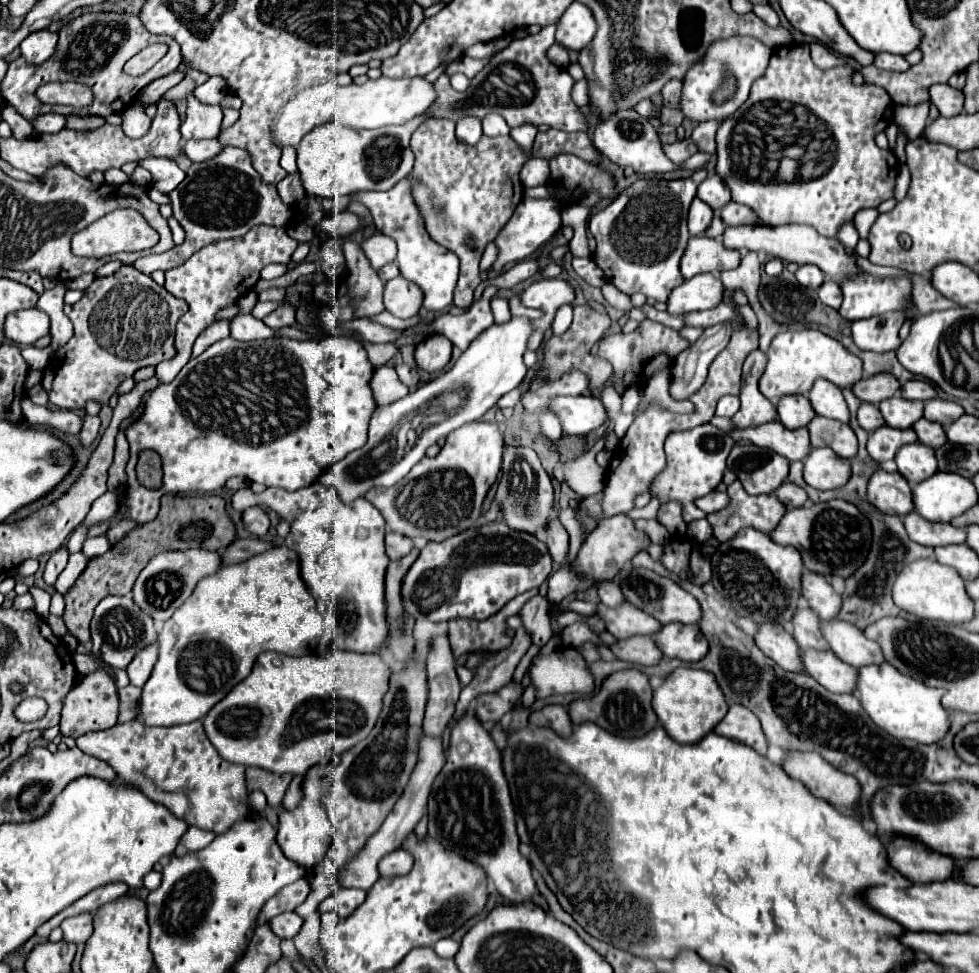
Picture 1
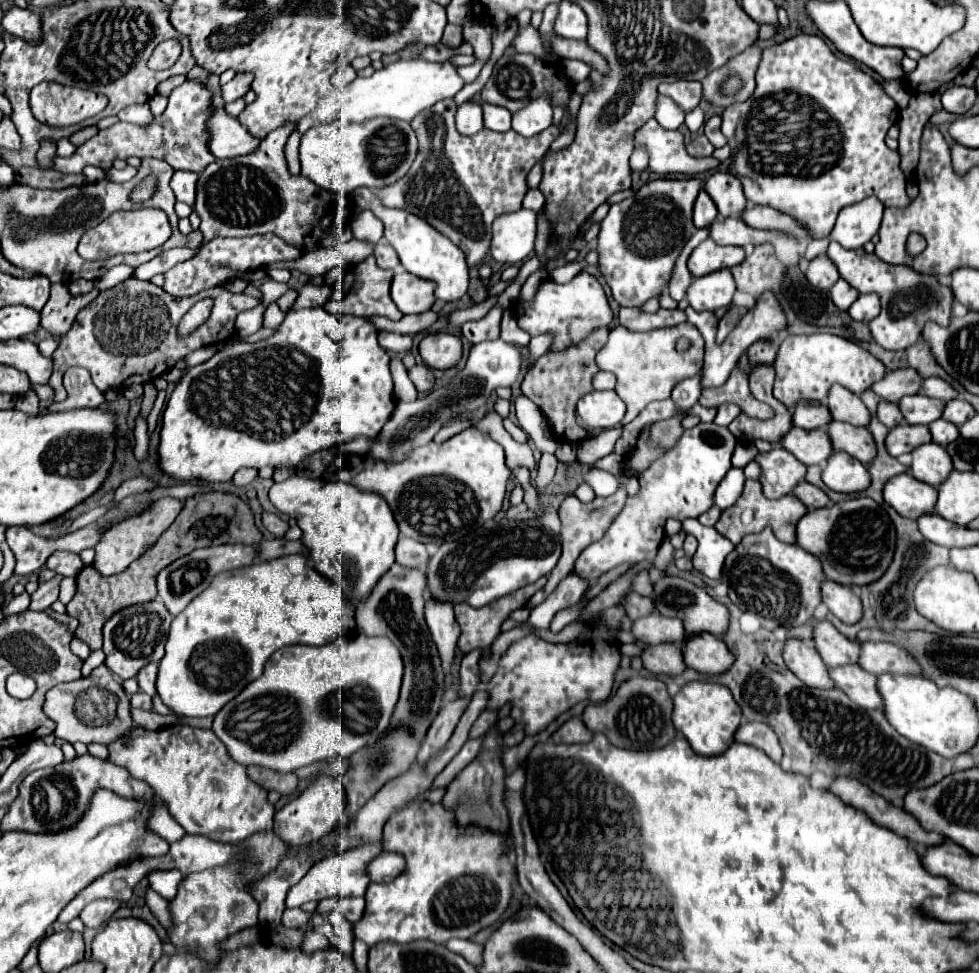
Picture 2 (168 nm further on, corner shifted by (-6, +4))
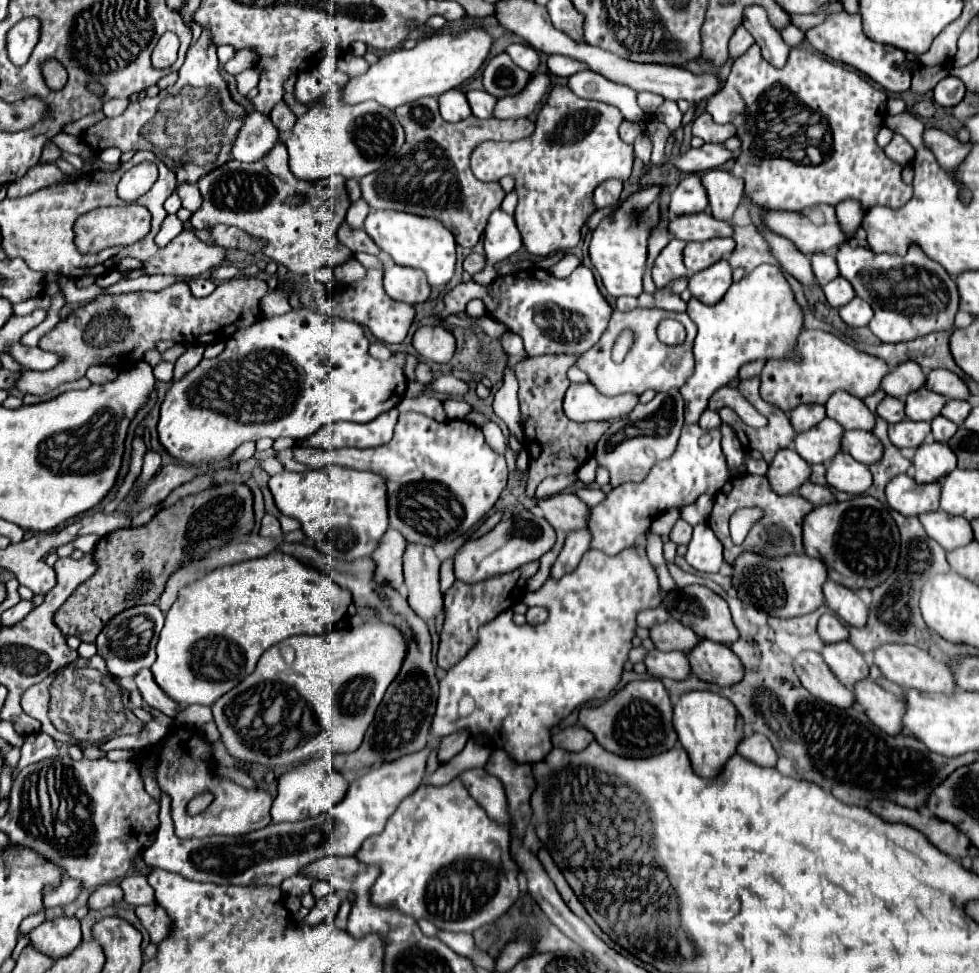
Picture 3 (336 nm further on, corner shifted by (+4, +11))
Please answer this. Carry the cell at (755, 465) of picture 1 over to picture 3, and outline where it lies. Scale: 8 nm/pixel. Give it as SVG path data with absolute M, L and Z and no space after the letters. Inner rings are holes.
M780 449L768 465L766 477L774 493L788 495L798 491L798 487L808 481L810 465L794 449Z

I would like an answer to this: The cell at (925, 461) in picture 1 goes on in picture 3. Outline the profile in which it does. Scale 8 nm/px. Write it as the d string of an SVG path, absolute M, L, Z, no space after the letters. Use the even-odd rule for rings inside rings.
M922 443L912 459L918 483L934 483L956 469L954 451L946 443Z

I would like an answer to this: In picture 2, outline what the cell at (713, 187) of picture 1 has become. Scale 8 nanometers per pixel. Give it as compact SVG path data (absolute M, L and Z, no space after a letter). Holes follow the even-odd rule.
M716 172L708 178L704 190L710 194L722 216L742 216L746 208L746 196L736 176L730 172Z

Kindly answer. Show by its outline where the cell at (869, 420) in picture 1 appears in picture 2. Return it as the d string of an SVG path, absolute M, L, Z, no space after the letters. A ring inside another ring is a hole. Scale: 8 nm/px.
M882 400L882 402L878 404L878 420L880 420L884 426L894 428L894 426L898 426L898 424L904 422L904 416L902 416L898 404L892 404L892 402Z

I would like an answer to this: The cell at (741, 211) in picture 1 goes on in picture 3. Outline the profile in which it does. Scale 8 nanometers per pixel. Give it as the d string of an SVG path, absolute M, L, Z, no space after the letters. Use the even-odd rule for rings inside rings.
M814 205L810 209L804 209L802 213L790 213L790 211L774 211L774 209L764 209L764 225L768 231L790 239L800 253L804 255L814 255L814 253L834 253L840 243L844 243L848 237L840 231L834 207L830 205Z

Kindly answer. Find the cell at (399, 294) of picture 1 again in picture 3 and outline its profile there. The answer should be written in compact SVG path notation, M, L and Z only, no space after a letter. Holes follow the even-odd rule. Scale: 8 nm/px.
M390 265L384 271L384 289L394 301L408 305L424 303L430 297L430 285L426 275L418 269Z

